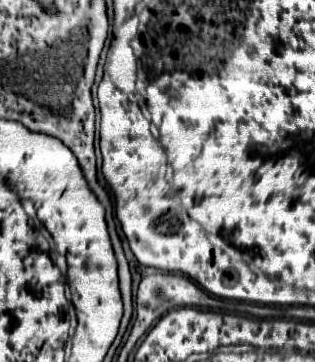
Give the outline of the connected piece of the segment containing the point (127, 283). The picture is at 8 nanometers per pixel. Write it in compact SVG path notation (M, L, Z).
M125 258L119 260L119 284L121 284L121 294L123 294L123 302L125 302L125 316L123 316L123 328L121 334L125 330L125 326L131 320L131 272L129 272L129 264Z

